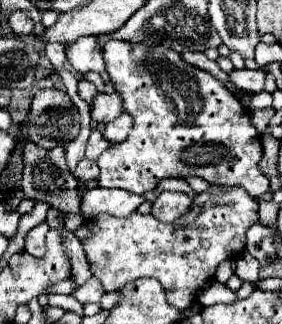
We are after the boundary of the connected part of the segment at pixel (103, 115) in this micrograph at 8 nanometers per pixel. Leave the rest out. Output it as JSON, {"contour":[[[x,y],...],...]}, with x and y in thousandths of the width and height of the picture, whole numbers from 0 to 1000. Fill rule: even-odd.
{"contour":[[[344,290],[323,340],[323,364],[344,377],[394,377],[429,352],[422,290]]]}

